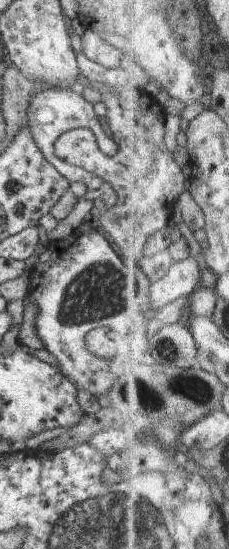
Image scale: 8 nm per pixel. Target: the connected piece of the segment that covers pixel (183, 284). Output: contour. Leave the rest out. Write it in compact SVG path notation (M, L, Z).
M196 257L178 260L168 277L154 284L154 311L157 312L181 297L192 296L202 287L202 277L204 271Z

